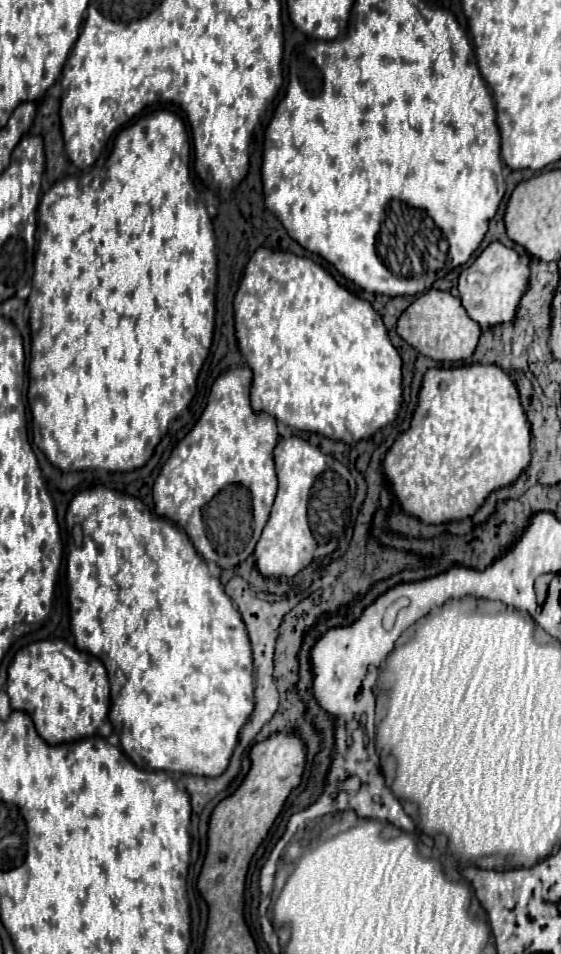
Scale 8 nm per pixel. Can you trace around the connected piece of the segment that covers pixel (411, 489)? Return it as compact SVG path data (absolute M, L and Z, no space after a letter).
M498 365L434 367L424 373L410 427L386 451L382 467L402 509L424 523L474 515L484 499L518 479L530 463L530 425L514 381Z

